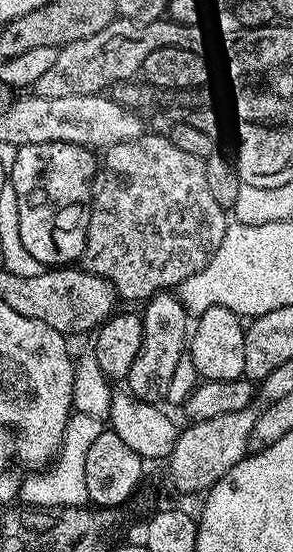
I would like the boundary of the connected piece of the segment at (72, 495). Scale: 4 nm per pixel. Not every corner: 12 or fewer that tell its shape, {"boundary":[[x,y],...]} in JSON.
{"boundary":[[74,412],[50,464],[23,483],[28,508],[82,507],[85,457],[104,420]]}

